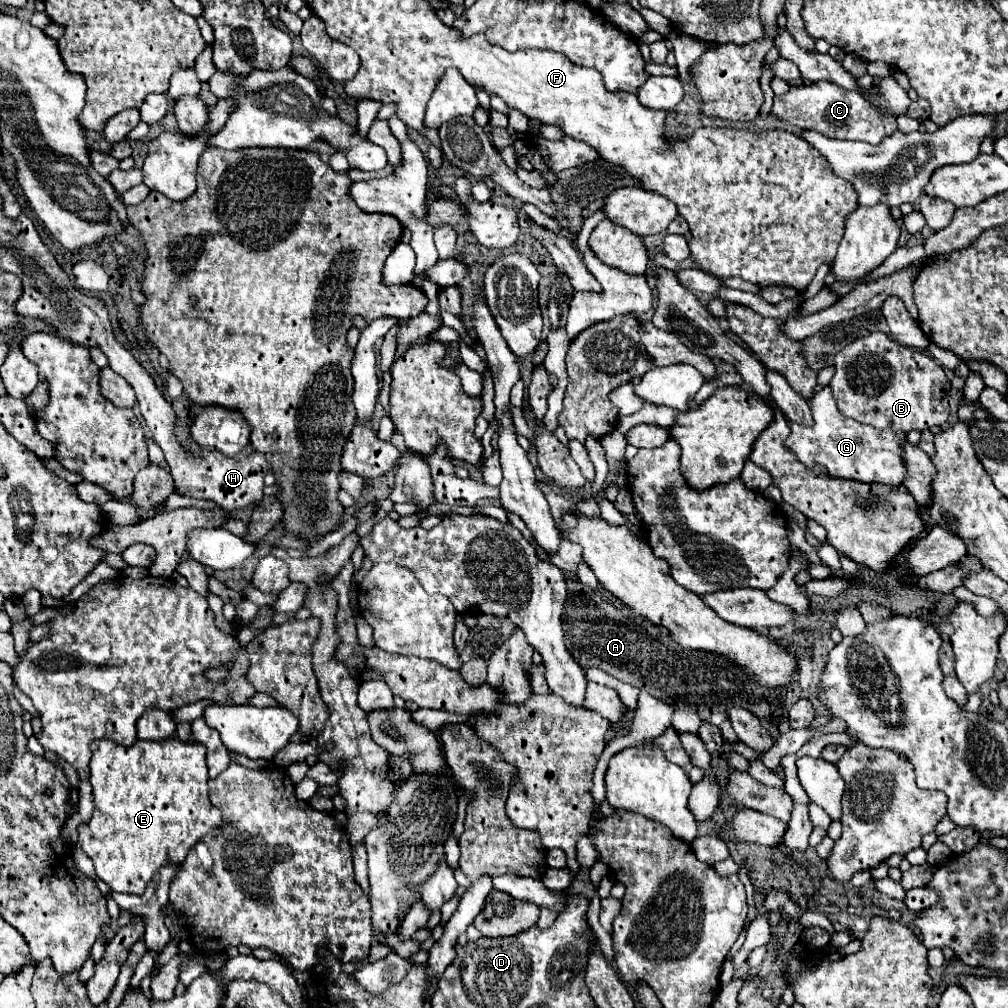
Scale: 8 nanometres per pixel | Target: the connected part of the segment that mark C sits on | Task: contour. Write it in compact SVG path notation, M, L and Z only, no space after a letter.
M828 80L816 84L790 86L790 90L784 92L782 96L774 96L772 114L788 124L816 130L830 138L860 140L868 144L880 144L886 136L892 136L898 130L896 118L880 116L880 112L872 112L872 108L868 108L868 102L862 100L860 92L844 90Z

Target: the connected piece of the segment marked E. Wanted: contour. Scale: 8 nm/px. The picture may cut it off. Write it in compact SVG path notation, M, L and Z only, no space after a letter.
M170 738L170 740L162 740L162 742L144 742L144 740L138 740L134 746L130 748L124 748L124 746L118 746L114 742L94 742L92 744L92 760L90 760L90 784L94 788L94 814L92 814L92 820L88 824L82 824L78 826L78 846L90 856L90 860L94 862L94 870L96 870L96 876L106 882L114 892L126 892L126 894L142 894L150 882L150 878L156 874L158 868L174 862L176 866L180 866L184 860L186 860L186 854L190 852L190 848L194 848L208 832L212 832L214 828L220 828L222 826L222 816L220 816L220 810L214 808L208 800L208 766L206 766L206 748L196 744L196 742L188 742L188 744L182 744L180 740L176 738Z

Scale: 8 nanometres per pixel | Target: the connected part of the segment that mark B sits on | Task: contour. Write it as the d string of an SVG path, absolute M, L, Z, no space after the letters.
M874 332L866 338L842 348L834 360L836 374L830 382L838 410L860 424L878 430L910 432L944 426L948 420L948 392L950 382L930 356L908 348L896 346L884 332Z

